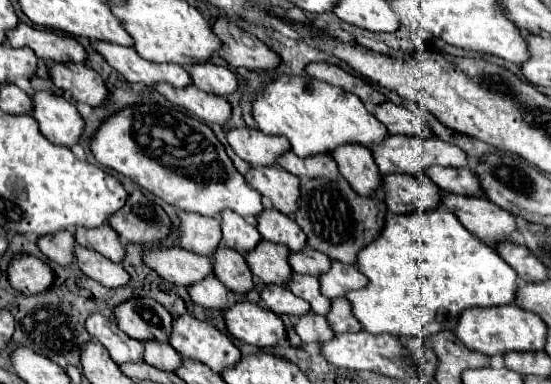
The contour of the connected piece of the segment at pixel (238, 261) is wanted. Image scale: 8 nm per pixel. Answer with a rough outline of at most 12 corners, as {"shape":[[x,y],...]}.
{"shape":[[219,246],[215,276],[237,294],[255,288],[243,254]]}

